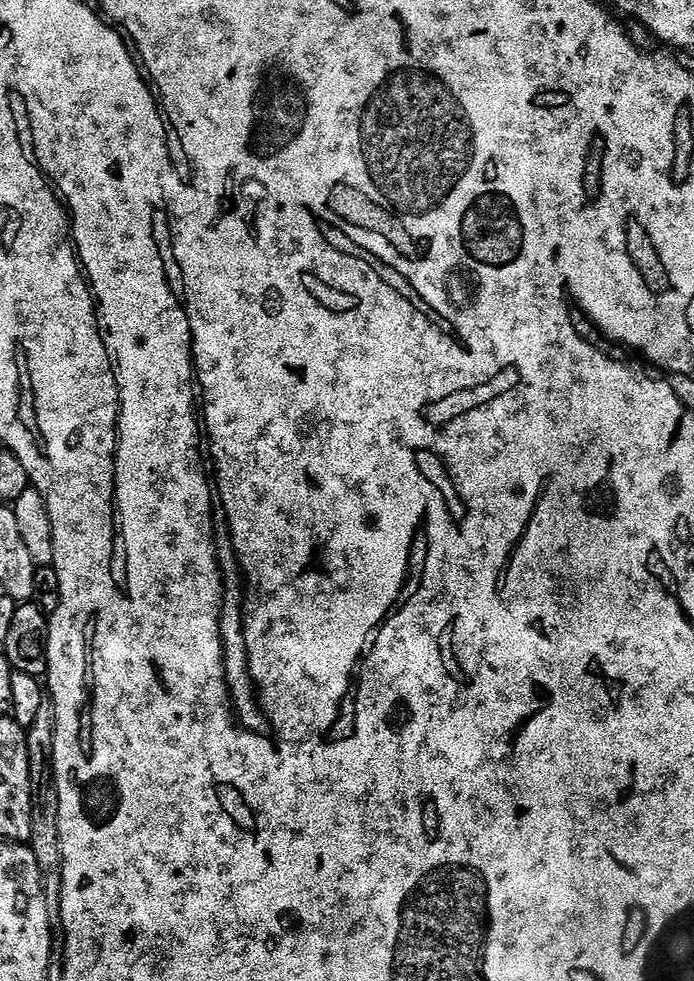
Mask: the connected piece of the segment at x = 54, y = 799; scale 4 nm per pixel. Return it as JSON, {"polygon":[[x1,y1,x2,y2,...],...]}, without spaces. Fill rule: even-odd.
{"polygon":[[51,699,42,702,38,718,26,730,28,733,28,753,30,754,30,786,32,787,32,821,28,844,38,862,38,874,44,887,44,897,48,915,56,918,60,914,60,891,62,890,62,854,58,834,58,794,52,778,52,755,54,754,54,710]]}

